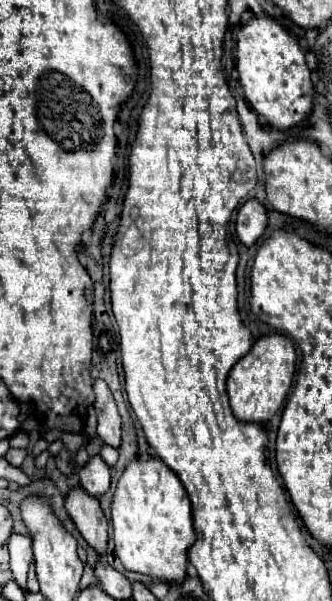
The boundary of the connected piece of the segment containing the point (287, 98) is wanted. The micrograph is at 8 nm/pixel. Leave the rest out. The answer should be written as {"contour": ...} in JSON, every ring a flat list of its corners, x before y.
{"contour":[[252,16,236,30,236,70,250,106,272,126,288,130,312,110,312,78,298,40,270,16]]}

